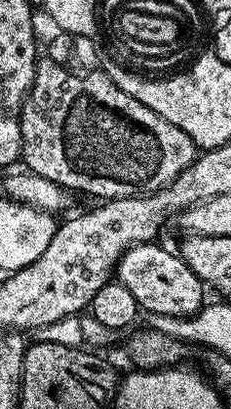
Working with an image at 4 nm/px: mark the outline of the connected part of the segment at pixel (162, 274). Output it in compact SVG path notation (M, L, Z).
M157 241L141 242L139 246L134 246L131 250L126 250L122 254L122 259L116 267L117 281L124 284L124 288L128 288L128 292L132 292L132 296L136 296L139 307L143 311L146 310L150 314L163 314L166 318L183 318L189 320L202 309L204 299L202 299L202 290L204 291L203 282L198 279L196 272L192 272L192 268L188 268L188 264L183 260L181 253L165 250L164 247L158 246Z

